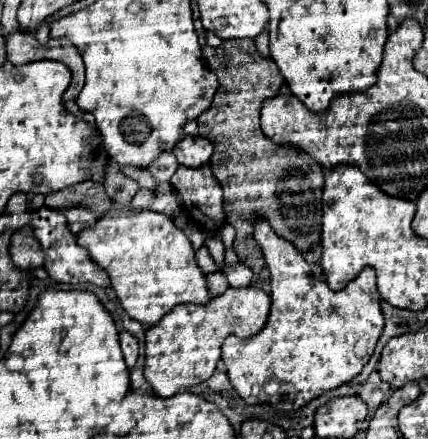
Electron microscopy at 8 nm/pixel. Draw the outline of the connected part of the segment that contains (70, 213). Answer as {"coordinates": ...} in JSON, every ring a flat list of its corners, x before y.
{"coordinates":[[71,207,71,209,65,209,65,217,67,217,67,223,69,223,69,229,73,235,77,235,81,229,85,227,91,227,97,219,95,215,85,209,85,207]]}

